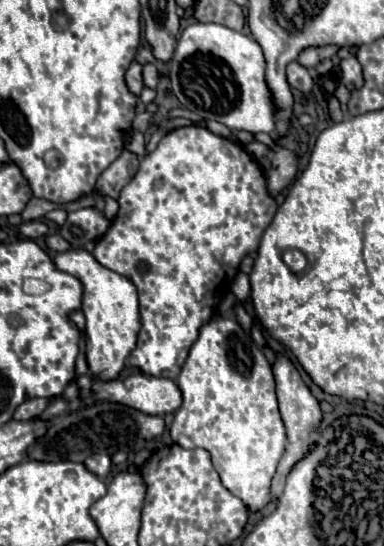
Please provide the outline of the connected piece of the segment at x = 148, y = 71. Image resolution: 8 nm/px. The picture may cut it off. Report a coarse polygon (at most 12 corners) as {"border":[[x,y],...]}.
{"border":[[143,65],[145,87],[155,89],[159,73],[155,65]]}

